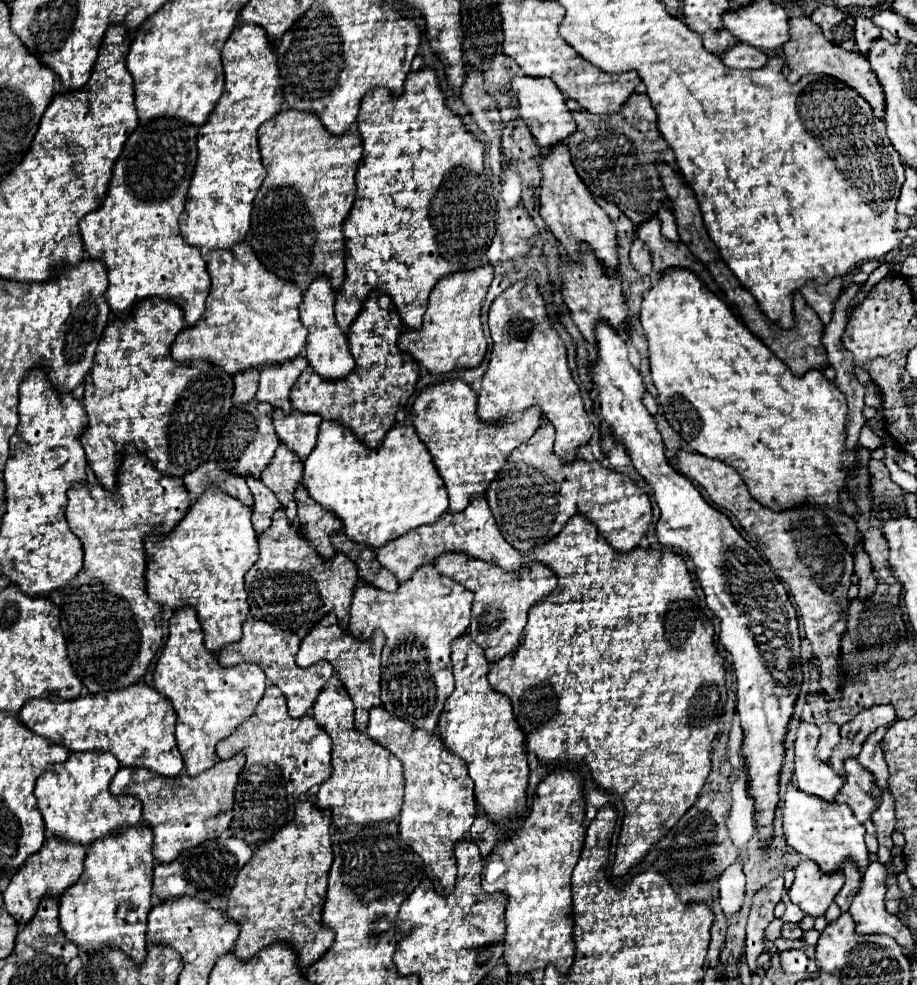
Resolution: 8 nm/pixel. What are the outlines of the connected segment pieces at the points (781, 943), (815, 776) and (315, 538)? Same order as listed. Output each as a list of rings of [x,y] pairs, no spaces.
[[[778,939],[778,941],[774,941],[774,945],[776,945],[778,953],[782,953],[782,951],[786,951],[786,949],[802,949],[804,953],[814,955],[814,947],[808,947],[804,941],[786,941],[786,939]]]
[[[806,721],[798,723],[798,739],[794,743],[796,783],[800,791],[820,797],[828,803],[834,803],[834,797],[842,791],[844,779],[830,765],[824,765],[824,761],[820,761],[816,753],[818,739],[820,729],[814,723]]]
[[[298,483],[296,487],[296,501],[298,501],[298,521],[302,525],[302,535],[316,545],[320,557],[330,559],[336,553],[330,543],[330,537],[332,533],[338,533],[342,529],[342,521],[332,511],[318,505],[302,483]]]

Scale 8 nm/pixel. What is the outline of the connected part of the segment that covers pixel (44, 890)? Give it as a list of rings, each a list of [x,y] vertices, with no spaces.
[[[48,837],[44,841],[40,853],[34,853],[32,857],[28,857],[28,861],[24,861],[24,865],[20,865],[20,869],[16,871],[16,877],[12,877],[10,885],[6,887],[6,891],[4,891],[6,911],[20,923],[28,923],[34,917],[42,897],[48,897],[48,895],[58,897],[60,893],[64,893],[70,885],[74,885],[78,881],[78,877],[82,875],[84,857],[86,857],[84,845]]]

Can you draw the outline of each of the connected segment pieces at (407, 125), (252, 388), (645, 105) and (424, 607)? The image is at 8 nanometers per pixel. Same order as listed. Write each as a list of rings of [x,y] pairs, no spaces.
[[[432,67],[408,73],[404,93],[396,99],[384,87],[370,89],[360,105],[358,131],[364,143],[364,157],[356,173],[356,199],[342,225],[346,241],[346,279],[336,293],[336,321],[348,331],[362,303],[372,289],[386,291],[402,321],[420,329],[432,287],[450,273],[476,269],[486,261],[486,251],[496,231],[496,199],[492,183],[484,175],[484,143],[462,123],[460,115],[446,107],[446,97]]]
[[[246,369],[244,373],[234,375],[234,403],[250,401],[258,389],[258,369]]]
[[[634,93],[628,103],[624,103],[622,111],[614,115],[592,115],[580,109],[580,105],[576,105],[572,99],[568,99],[568,107],[578,123],[576,133],[568,139],[568,149],[572,153],[576,173],[586,183],[588,191],[594,197],[616,203],[636,227],[652,219],[660,205],[666,205],[672,211],[670,199],[664,193],[662,177],[656,171],[656,163],[668,163],[678,175],[680,169],[672,149],[656,129],[656,113],[650,99]]]
[[[432,563],[416,569],[408,581],[400,583],[396,593],[380,591],[366,581],[356,583],[348,625],[352,637],[370,639],[374,631],[386,635],[380,695],[384,709],[428,733],[436,731],[444,701],[454,689],[450,645],[470,625],[470,607],[472,593],[454,579],[438,573]]]

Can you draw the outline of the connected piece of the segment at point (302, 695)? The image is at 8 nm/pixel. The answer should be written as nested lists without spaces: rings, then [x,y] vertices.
[[[248,617],[242,625],[242,631],[244,631],[244,635],[238,643],[230,643],[230,645],[220,649],[220,653],[218,653],[220,665],[232,667],[232,665],[238,665],[240,661],[258,663],[264,669],[268,681],[284,691],[284,695],[288,699],[288,711],[290,711],[292,717],[300,717],[300,715],[310,713],[320,689],[334,675],[332,673],[332,663],[330,661],[318,661],[318,663],[310,665],[308,669],[300,669],[294,661],[294,655],[298,653],[300,637],[294,635],[292,631],[288,631],[288,629],[282,629],[278,625],[270,625],[262,619]]]

